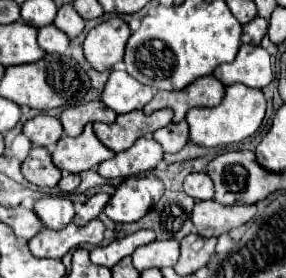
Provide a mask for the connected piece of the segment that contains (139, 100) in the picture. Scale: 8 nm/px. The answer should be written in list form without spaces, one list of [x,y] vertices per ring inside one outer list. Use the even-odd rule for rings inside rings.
[[[112,71],[102,93],[102,101],[116,113],[142,109],[154,97],[154,89],[136,81],[126,71]]]

